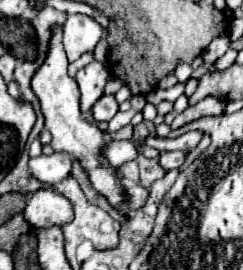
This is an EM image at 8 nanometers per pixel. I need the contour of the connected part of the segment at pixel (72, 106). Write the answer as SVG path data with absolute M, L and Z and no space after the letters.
M54 25L52 27L52 37L48 41L48 53L44 63L36 69L34 77L32 77L32 91L38 95L40 105L42 105L42 115L46 119L46 129L52 133L52 149L54 151L64 151L70 153L88 173L88 179L92 183L92 187L104 195L112 207L116 207L122 215L126 215L128 211L128 201L130 195L126 193L126 187L122 185L118 173L114 167L110 167L108 163L102 163L102 149L108 147L108 141L104 139L104 133L90 121L82 119L80 113L80 91L78 91L78 83L68 75L68 59L62 47L62 25Z

